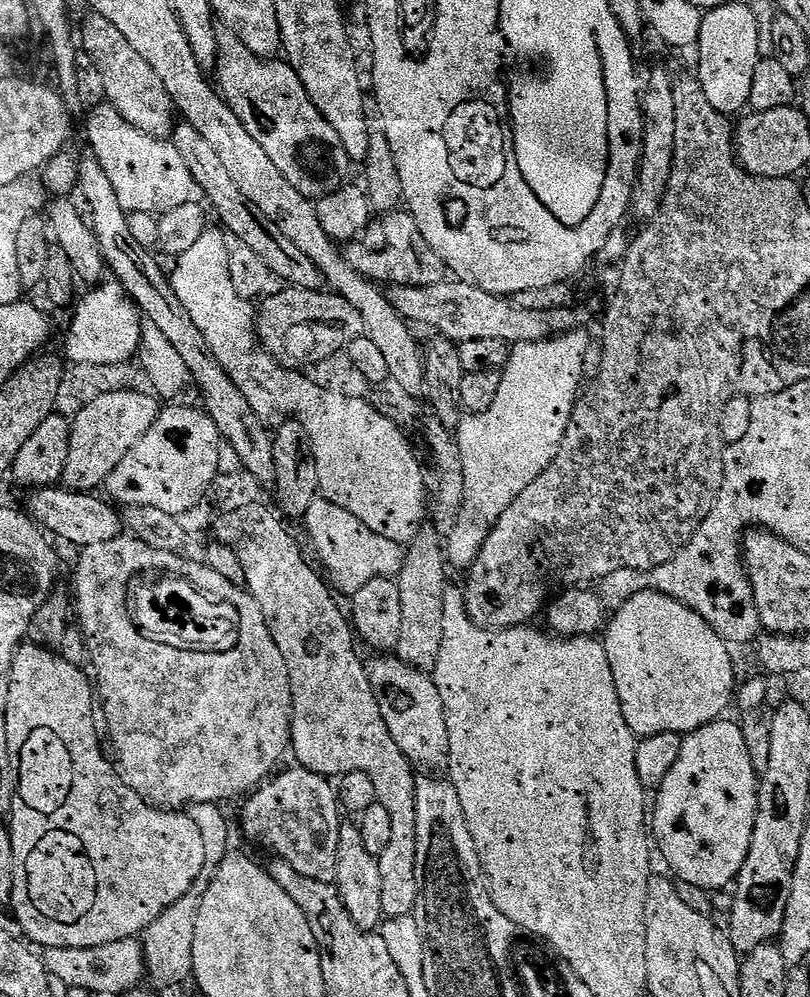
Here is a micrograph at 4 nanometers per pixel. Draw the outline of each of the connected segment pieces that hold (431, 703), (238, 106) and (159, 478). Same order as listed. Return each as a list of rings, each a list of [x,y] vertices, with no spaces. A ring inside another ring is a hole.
[[[398,658],[392,660],[368,660],[368,676],[377,691],[382,716],[404,755],[413,762],[440,760],[449,755],[448,716],[444,704],[434,688],[434,679],[424,678],[419,682],[417,671],[408,671]]]
[[[217,27],[216,37],[218,38],[217,67],[218,73],[220,72],[219,91],[232,108],[232,112],[242,122],[242,126],[246,126],[250,138],[255,138],[258,146],[262,146],[262,150],[270,154],[274,166],[282,170],[282,174],[307,200],[319,202],[339,193],[340,183],[348,172],[348,164],[350,165],[349,154],[344,149],[338,130],[334,130],[334,126],[312,101],[307,86],[302,82],[295,68],[287,59],[265,58],[252,52],[244,45],[244,41],[238,38],[238,34],[234,34],[234,30],[229,28]]]
[[[165,407],[161,411],[154,426],[150,426],[150,430],[138,438],[134,450],[130,450],[130,454],[126,454],[126,458],[122,458],[122,462],[118,462],[108,476],[107,495],[113,501],[121,500],[120,504],[124,506],[148,506],[148,492],[204,493],[217,483],[222,437],[207,412],[196,408]]]

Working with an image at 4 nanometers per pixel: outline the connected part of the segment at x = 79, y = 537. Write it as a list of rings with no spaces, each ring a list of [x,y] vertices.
[[[49,486],[37,488],[31,495],[32,497],[28,500],[29,509],[27,508],[31,519],[41,529],[49,533],[52,531],[54,535],[61,536],[72,544],[87,546],[113,540],[115,536],[121,535],[121,513],[117,509],[112,509],[113,505],[107,499],[99,500],[96,494],[74,492],[63,486]]]

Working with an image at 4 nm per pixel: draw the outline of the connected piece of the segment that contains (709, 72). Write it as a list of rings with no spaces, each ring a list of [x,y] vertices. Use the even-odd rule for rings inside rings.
[[[726,2],[703,13],[698,51],[704,65],[698,69],[708,100],[725,114],[743,113],[749,107],[756,71],[762,59],[760,53],[760,20],[748,4]]]

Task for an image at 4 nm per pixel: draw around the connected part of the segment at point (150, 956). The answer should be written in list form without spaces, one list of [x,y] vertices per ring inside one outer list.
[[[198,804],[191,811],[198,830],[202,830],[202,839],[206,845],[206,866],[198,874],[198,882],[174,906],[170,906],[159,918],[142,933],[146,972],[156,980],[184,980],[192,976],[192,943],[194,942],[194,922],[198,922],[198,909],[202,907],[202,898],[210,890],[210,882],[218,866],[229,855],[228,820],[224,817],[223,807],[214,804]]]

